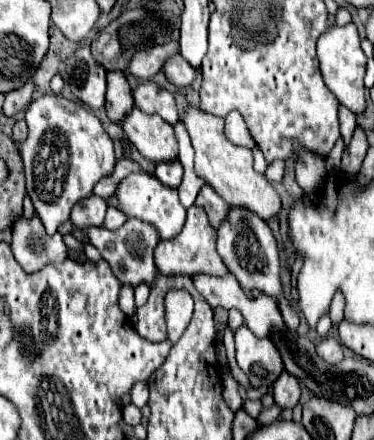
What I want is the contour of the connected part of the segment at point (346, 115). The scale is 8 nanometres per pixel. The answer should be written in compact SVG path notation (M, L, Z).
M339 107L339 121L341 121L341 137L343 137L343 141L345 141L345 147L347 147L347 143L349 143L349 139L351 139L351 135L353 135L353 131L355 131L355 127L357 127L357 123L355 123L355 115L347 109L347 107Z

